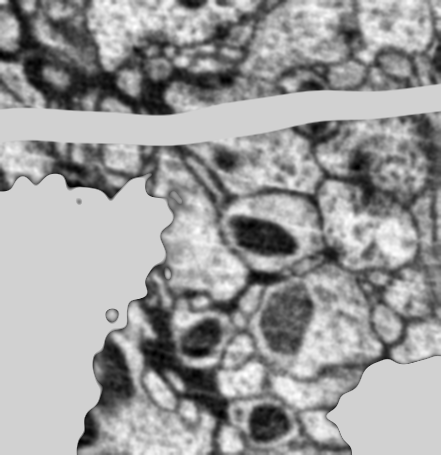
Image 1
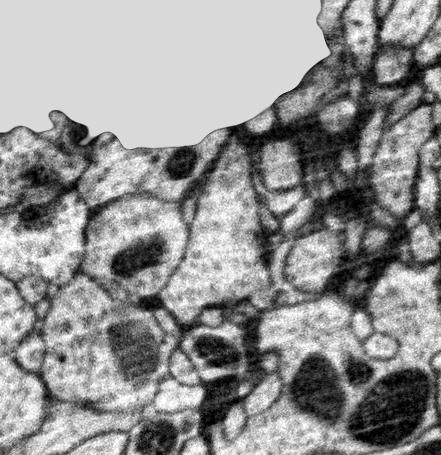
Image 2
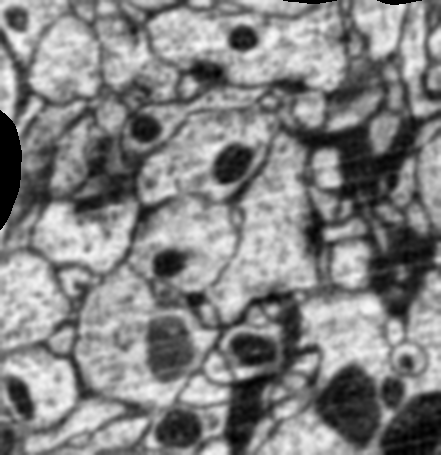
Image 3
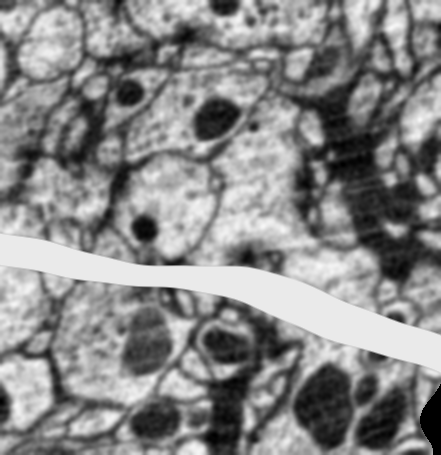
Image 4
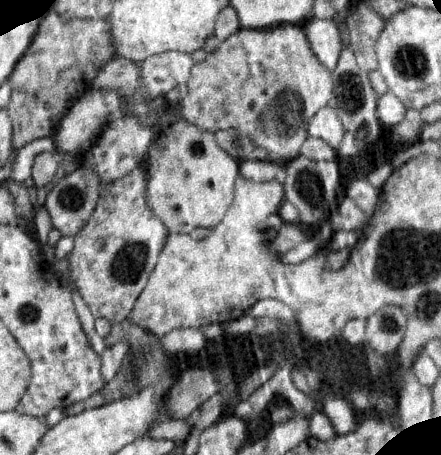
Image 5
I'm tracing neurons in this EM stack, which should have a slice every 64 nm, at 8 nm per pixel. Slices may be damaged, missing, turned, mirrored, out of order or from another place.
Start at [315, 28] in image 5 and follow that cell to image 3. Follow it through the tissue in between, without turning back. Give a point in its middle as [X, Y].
[121, 436]

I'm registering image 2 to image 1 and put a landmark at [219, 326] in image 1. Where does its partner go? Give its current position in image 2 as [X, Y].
[197, 341]

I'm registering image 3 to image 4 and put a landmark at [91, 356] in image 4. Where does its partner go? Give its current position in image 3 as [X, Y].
[113, 362]

